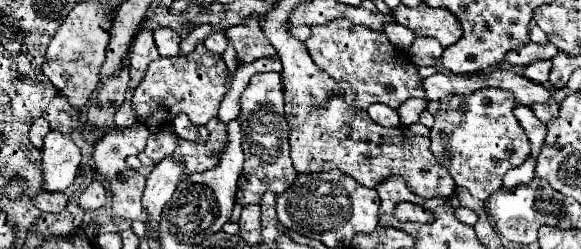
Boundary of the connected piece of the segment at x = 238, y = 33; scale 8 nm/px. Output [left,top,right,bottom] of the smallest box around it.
[226,17,274,61]

